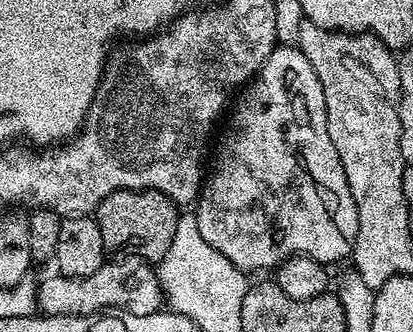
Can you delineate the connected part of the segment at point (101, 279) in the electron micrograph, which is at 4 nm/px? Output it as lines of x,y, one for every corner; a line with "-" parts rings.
117,257
114,261
107,261
103,264
99,269
95,269
95,273
91,273
89,277
67,277
66,275
62,275
60,273
52,273
53,275
49,275
46,277
42,283
38,282
36,284
36,299
38,308
44,314
47,315
95,315
101,312
104,312
106,309
116,309
118,312
127,314
127,315
150,315
151,313
155,313
156,311
162,310
163,307
163,296
161,294
161,282
157,280
157,273
154,267
154,264
149,261
146,261
141,257
129,257
133,259
121,259
125,257

